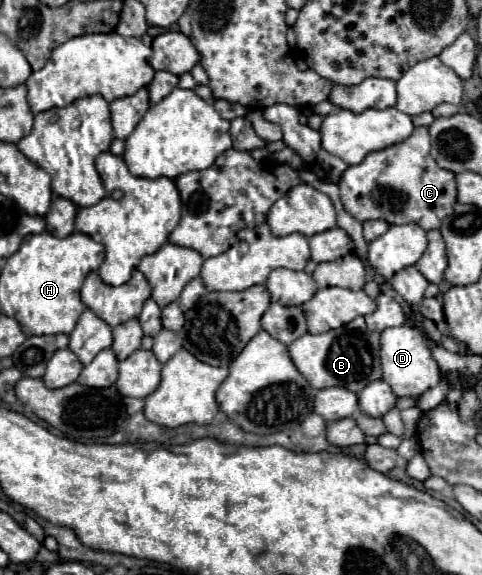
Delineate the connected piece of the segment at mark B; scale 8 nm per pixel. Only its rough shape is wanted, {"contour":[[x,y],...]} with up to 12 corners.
{"contour":[[364,317],[302,335],[290,359],[316,387],[362,391],[380,379]]}

